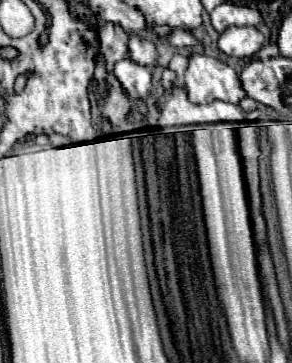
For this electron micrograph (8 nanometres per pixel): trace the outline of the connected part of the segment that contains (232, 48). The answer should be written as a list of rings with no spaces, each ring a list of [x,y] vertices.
[[[228,27],[218,39],[218,47],[226,55],[252,57],[264,47],[264,35],[258,27]]]

